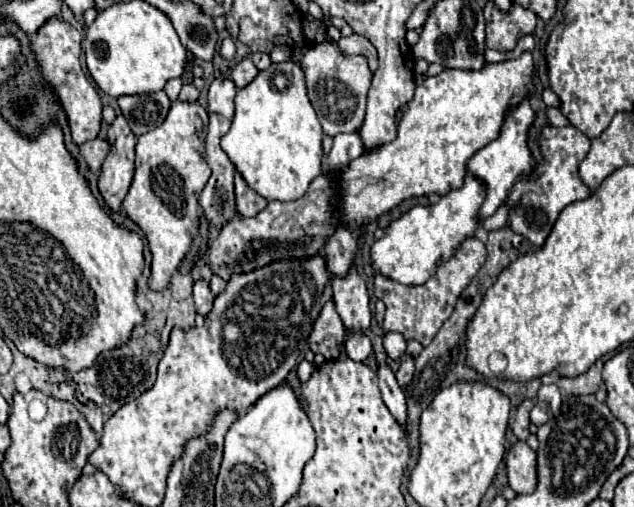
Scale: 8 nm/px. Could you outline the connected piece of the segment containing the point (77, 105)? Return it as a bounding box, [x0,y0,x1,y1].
[34,19,102,145]

